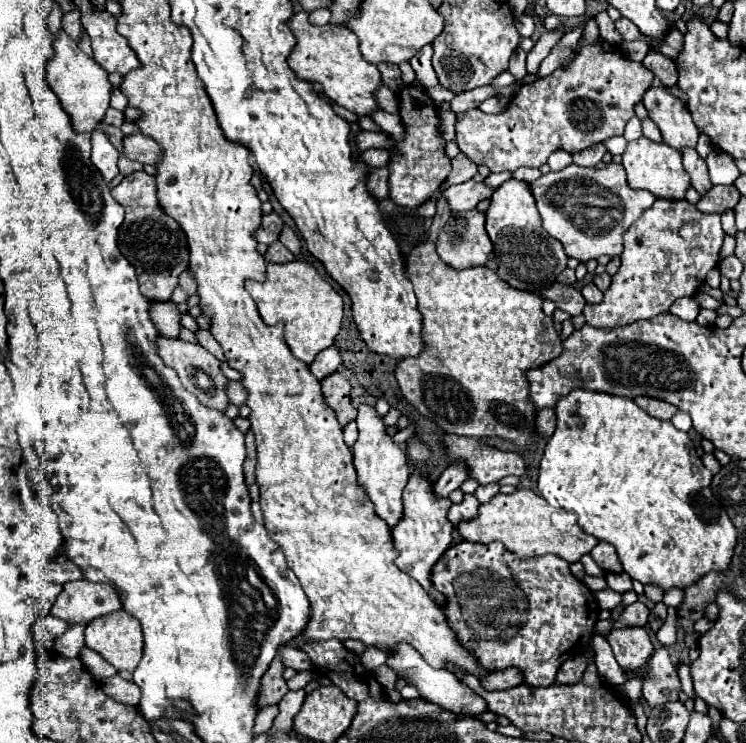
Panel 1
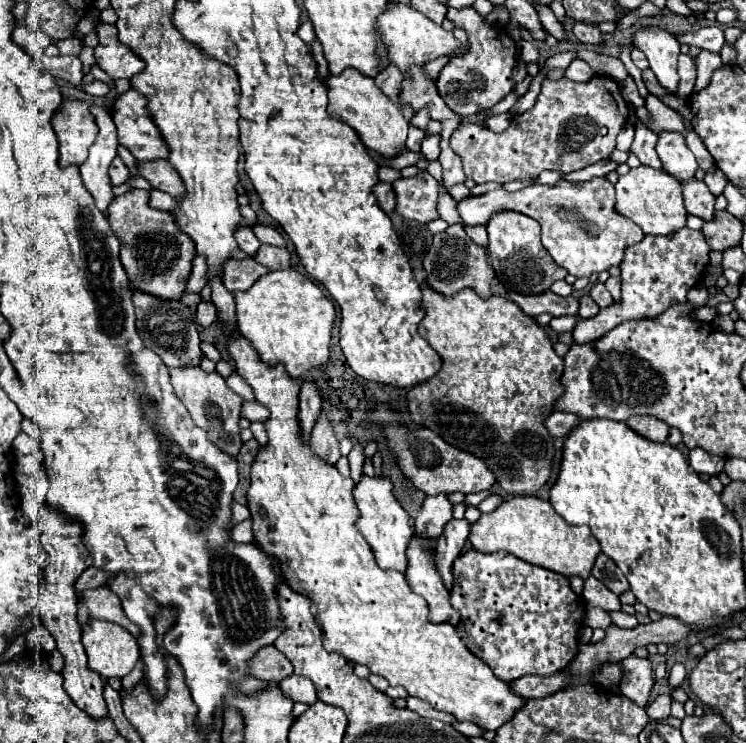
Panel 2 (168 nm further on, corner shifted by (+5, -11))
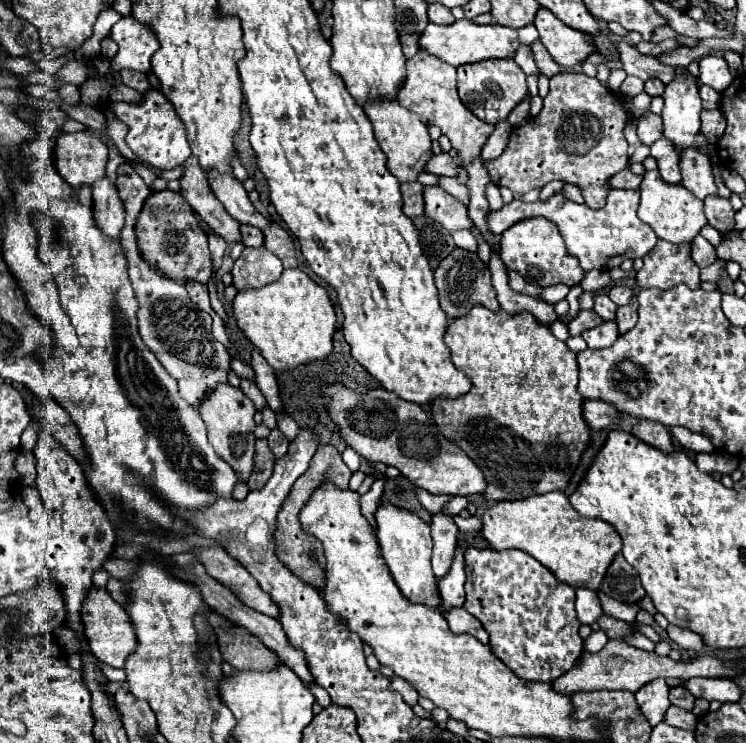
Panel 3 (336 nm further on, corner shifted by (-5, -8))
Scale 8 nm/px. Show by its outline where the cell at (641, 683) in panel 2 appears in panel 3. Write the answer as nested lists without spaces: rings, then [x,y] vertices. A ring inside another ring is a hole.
[[[653,680],[645,684],[639,692],[635,692],[637,704],[647,718],[651,726],[657,726],[663,722],[667,708],[671,706],[669,702],[669,686],[665,680]]]

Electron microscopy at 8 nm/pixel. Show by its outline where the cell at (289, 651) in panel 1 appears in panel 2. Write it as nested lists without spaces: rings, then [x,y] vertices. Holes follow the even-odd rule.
[[[269,645],[269,647],[263,647],[251,659],[249,673],[253,677],[265,679],[269,683],[279,683],[285,677],[293,675],[293,665],[291,665],[291,661],[281,651],[277,651],[273,645]]]

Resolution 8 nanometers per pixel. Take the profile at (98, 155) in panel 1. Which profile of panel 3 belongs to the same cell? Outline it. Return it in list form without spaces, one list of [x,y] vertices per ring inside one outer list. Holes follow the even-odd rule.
[[[103,178],[93,186],[93,216],[107,238],[119,238],[125,224],[125,210],[117,188],[109,182],[109,178]]]

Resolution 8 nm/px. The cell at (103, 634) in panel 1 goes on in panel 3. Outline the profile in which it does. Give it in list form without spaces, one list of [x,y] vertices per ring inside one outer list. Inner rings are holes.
[[[91,586],[91,592],[87,592],[87,600],[83,602],[81,608],[81,620],[91,654],[95,654],[97,660],[113,668],[123,668],[127,656],[135,650],[135,630],[129,622],[125,608],[121,604],[115,604],[115,600],[111,600],[111,594],[107,592],[105,586],[103,588]]]

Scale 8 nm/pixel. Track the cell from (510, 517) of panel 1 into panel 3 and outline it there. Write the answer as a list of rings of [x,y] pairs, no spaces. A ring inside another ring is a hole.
[[[559,490],[515,502],[497,502],[483,514],[481,534],[487,538],[493,550],[523,550],[551,570],[561,582],[595,592],[599,590],[611,560],[621,552],[621,536],[615,532],[615,528],[605,520],[581,518],[575,514],[569,496]]]

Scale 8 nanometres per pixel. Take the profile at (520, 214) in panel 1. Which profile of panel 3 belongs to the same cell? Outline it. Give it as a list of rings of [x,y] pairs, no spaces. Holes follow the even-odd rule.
[[[529,218],[521,220],[509,230],[501,234],[501,260],[507,264],[507,268],[519,272],[529,284],[535,286],[553,286],[553,284],[565,284],[575,286],[583,278],[583,268],[575,256],[571,256],[563,244],[563,238],[555,224],[547,218]]]

